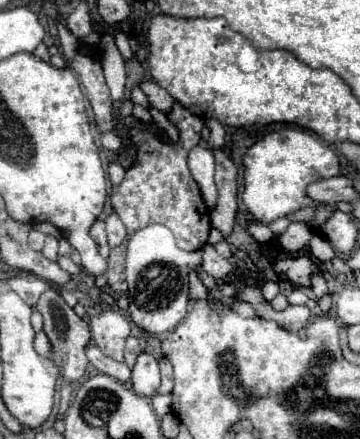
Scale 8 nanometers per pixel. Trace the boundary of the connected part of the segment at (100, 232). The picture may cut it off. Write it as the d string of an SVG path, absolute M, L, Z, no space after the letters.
M96 220L94 224L92 224L92 228L90 228L90 236L96 240L96 244L98 244L98 250L100 250L100 254L104 256L104 258L108 258L108 254L110 254L110 246L108 246L108 242L106 242L106 232L104 232L104 220Z

